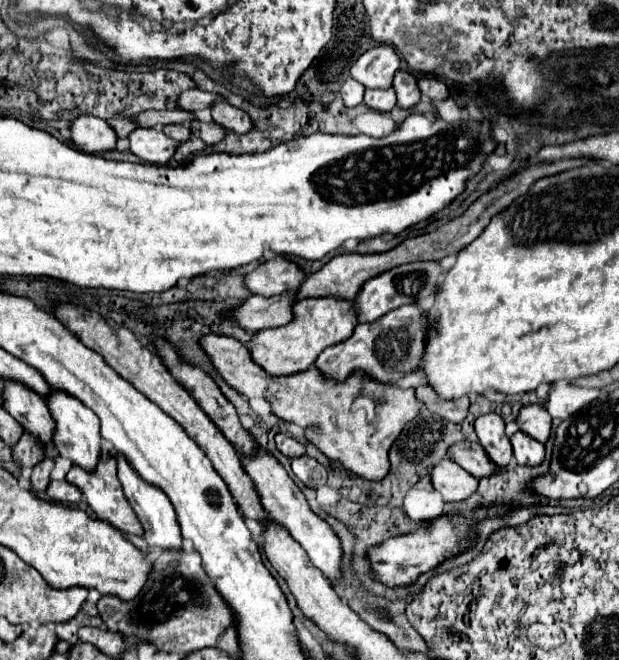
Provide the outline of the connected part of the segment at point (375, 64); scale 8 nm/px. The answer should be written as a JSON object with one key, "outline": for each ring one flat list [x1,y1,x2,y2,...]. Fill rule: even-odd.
{"outline":[[378,45,358,57,352,67,352,77,364,87,392,87,392,77,400,67,400,57,390,45]]}

